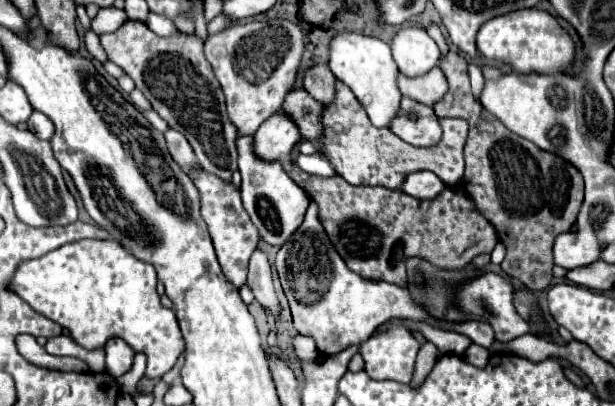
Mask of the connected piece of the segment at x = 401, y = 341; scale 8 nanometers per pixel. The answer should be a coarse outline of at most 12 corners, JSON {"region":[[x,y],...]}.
{"region":[[406,324],[360,344],[372,380],[408,384],[420,344]]}

